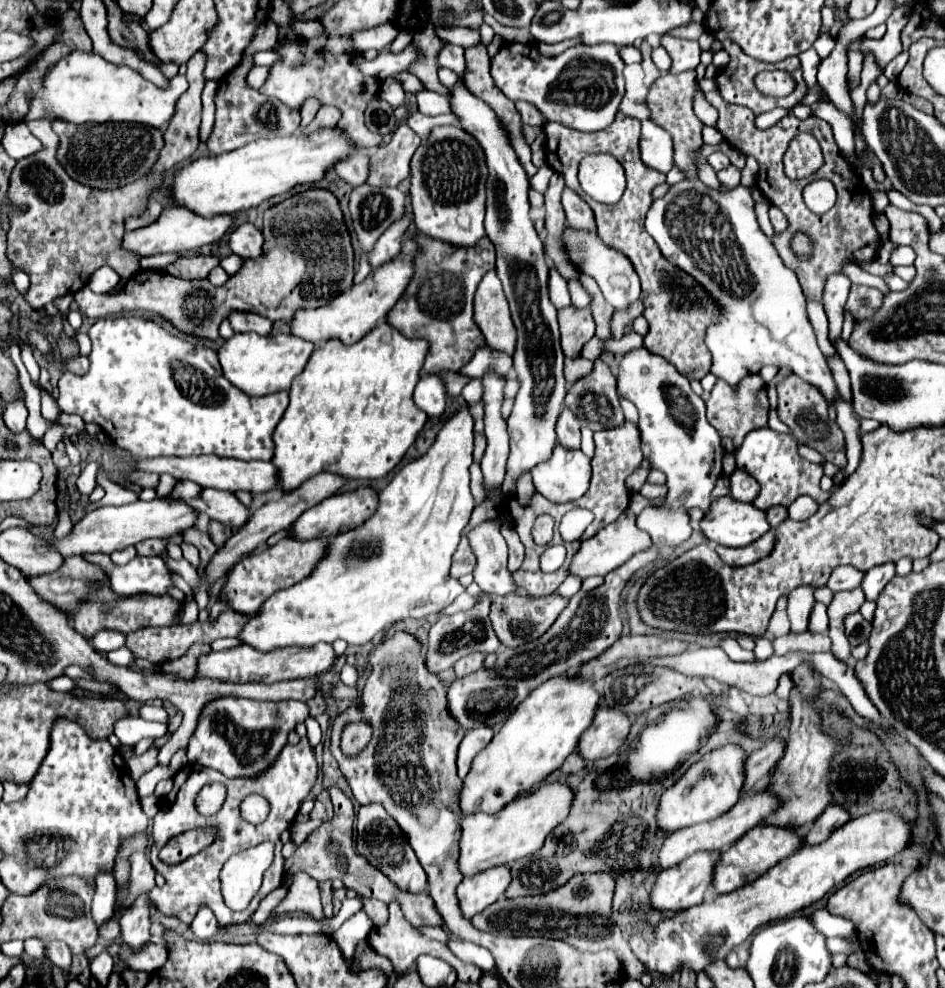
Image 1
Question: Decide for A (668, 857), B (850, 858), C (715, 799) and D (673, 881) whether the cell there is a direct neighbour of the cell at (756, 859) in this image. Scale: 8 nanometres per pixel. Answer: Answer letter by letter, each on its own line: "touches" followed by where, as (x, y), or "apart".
A: touches (739, 837)
B: touches (767, 869)
C: apart
D: touches (713, 865)

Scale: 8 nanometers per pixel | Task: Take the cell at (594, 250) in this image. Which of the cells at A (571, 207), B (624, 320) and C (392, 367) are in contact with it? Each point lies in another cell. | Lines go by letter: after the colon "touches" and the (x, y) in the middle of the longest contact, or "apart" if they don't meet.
A: touches (581, 229)
B: touches (628, 306)
C: apart

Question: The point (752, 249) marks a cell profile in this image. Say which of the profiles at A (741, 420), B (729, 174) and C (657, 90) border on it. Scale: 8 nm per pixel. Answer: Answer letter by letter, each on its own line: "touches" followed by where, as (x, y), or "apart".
A: touches (738, 382)
B: touches (732, 188)
C: touches (690, 180)

